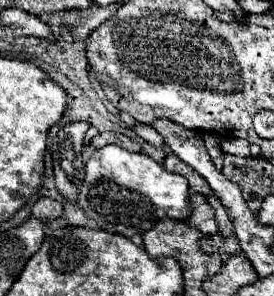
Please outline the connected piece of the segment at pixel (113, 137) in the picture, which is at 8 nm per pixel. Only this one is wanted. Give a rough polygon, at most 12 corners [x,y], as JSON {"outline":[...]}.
{"outline":[[103,132],[91,140],[95,148],[117,144],[129,152],[143,152],[141,144],[119,132]]}

